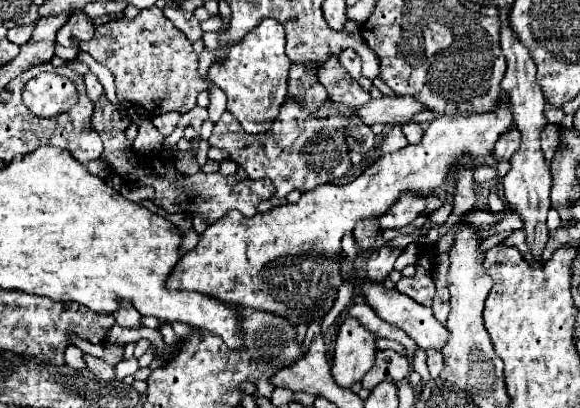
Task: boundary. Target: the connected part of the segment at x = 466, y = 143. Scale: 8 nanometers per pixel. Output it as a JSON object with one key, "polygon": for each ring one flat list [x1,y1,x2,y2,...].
{"polygon":[[503,97,501,107,493,113,441,115,425,127,423,139,417,145,407,145,401,151,381,155,369,169,365,169,355,181,347,185,315,187,313,191,303,193,297,203,287,203,287,205,275,207,269,213,257,213,253,217,243,217,239,211,229,211,225,217,221,217,217,223,209,225,203,231,193,251,181,257,181,263,177,263,177,267,169,275,167,287,197,291,197,293,215,297,219,301,225,301,229,305,241,303,245,307,271,311,281,317,287,317,289,321,297,325,303,321,311,323,315,319,321,319,333,307,337,289,341,285,341,271,339,271,341,237,353,231,357,221,383,215,393,203,397,203,401,191,411,189,423,195,429,195,433,189,437,189,447,179,449,169,457,165,457,161,463,155,469,155,471,159,477,159,477,161,487,159,491,155,493,145,507,131,511,121,513,121,513,115,511,115,507,97]]}

